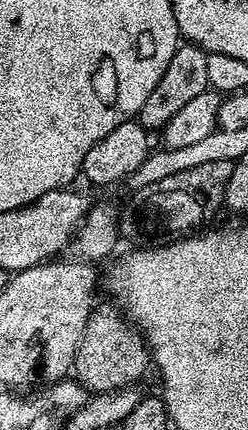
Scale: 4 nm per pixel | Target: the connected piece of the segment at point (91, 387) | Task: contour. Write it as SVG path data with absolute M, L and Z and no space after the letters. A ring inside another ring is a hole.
M98 303L90 310L80 347L74 356L73 376L79 385L94 395L137 386L146 368L152 365L150 350L146 348L142 334L127 320L117 304L110 304Z

